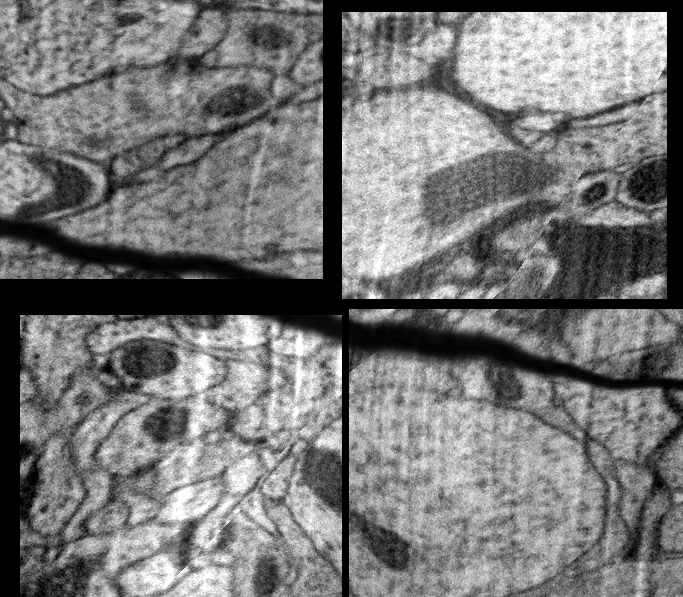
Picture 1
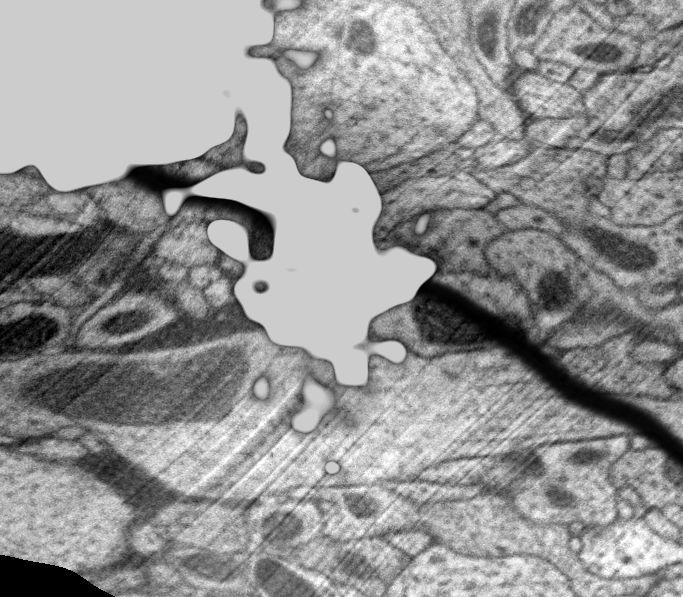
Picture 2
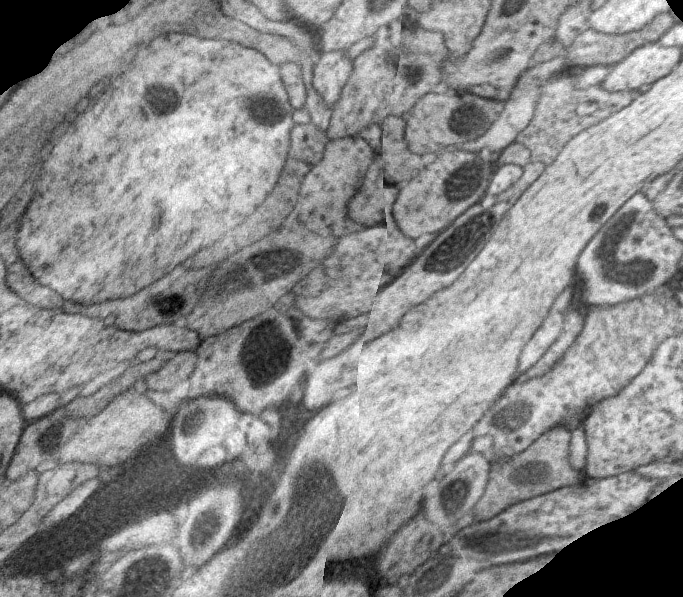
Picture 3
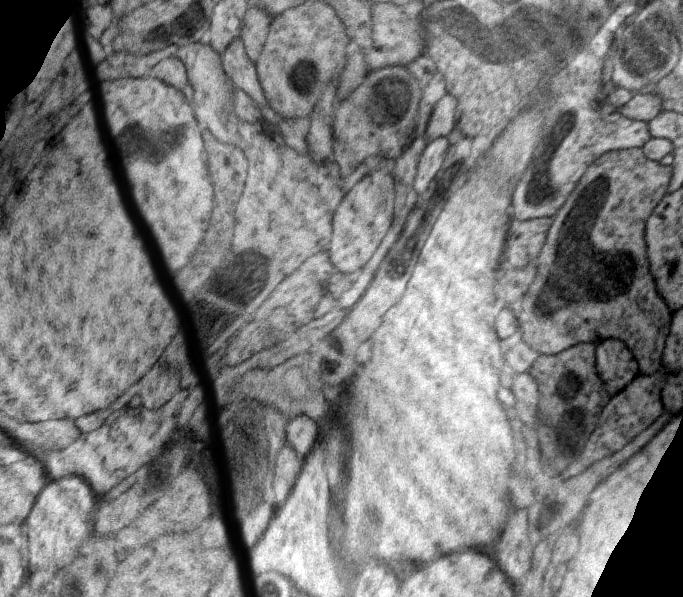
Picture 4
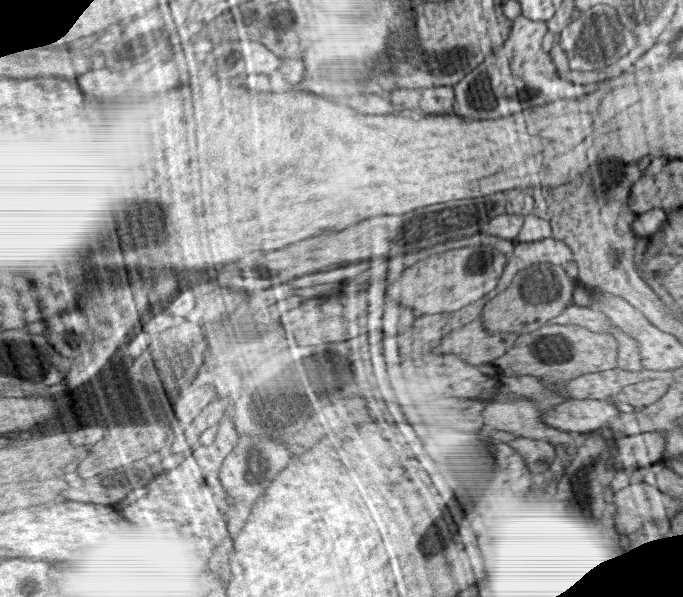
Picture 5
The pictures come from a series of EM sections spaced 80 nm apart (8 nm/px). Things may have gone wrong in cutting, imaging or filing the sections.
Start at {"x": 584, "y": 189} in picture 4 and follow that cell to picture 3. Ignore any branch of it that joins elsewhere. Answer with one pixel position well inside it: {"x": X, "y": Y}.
{"x": 613, "y": 346}

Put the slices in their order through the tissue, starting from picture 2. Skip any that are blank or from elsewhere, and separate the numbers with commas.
2, 3, 1, 5, 4

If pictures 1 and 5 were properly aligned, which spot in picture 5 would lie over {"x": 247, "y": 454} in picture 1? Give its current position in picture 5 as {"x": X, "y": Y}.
{"x": 494, "y": 404}

